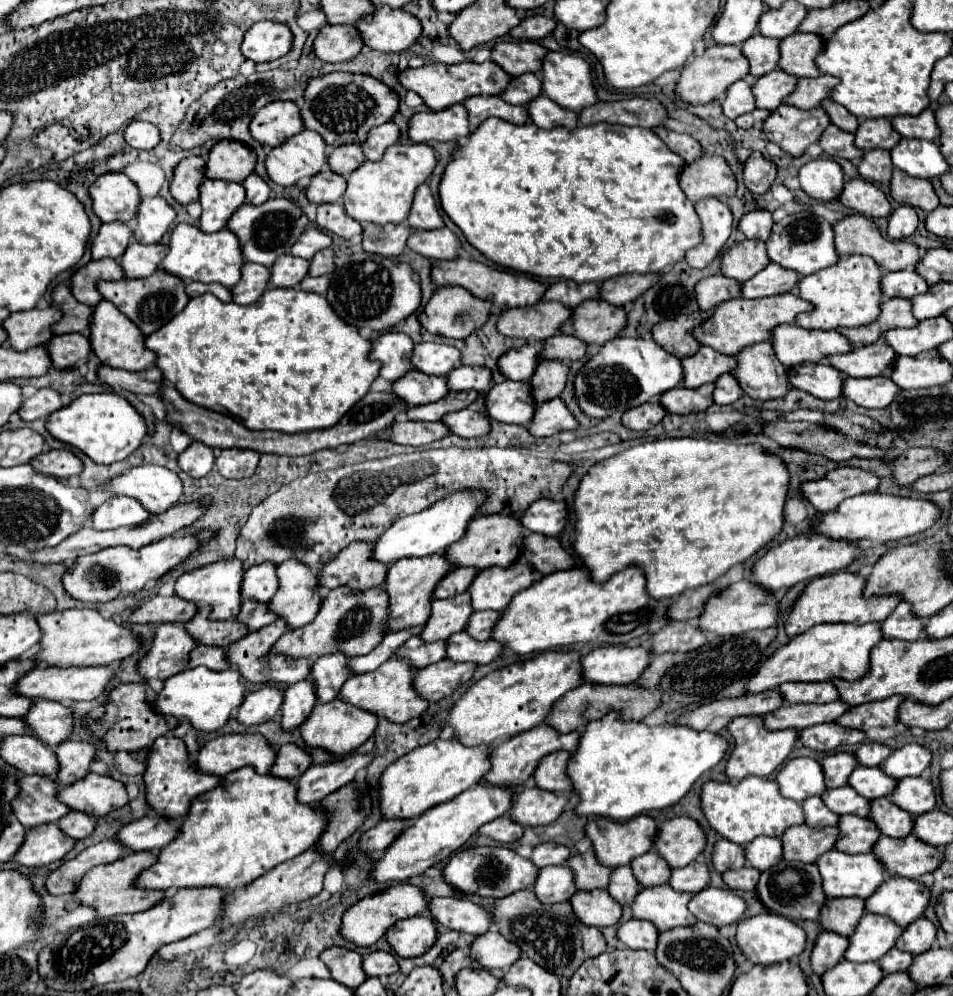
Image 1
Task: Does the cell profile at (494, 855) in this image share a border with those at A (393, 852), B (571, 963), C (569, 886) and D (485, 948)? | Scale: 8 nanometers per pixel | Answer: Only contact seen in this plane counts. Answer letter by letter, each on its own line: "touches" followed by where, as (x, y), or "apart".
A: touches (456, 851)
B: touches (512, 892)
C: touches (536, 877)
D: apart

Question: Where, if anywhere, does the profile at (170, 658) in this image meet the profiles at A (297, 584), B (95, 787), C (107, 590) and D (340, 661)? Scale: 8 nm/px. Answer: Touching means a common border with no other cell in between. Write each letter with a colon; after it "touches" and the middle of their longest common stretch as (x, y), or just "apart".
A: apart
B: apart
C: apart
D: apart

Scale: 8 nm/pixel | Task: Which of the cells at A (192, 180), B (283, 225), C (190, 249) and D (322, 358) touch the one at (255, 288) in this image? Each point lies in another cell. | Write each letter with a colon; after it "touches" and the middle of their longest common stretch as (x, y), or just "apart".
A: apart
B: touches (258, 263)
C: touches (240, 278)
D: touches (250, 304)

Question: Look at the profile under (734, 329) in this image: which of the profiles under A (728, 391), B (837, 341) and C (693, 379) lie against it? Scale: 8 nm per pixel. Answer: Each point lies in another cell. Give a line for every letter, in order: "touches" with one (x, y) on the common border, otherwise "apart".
A: apart
B: touches (778, 326)
C: touches (719, 352)

